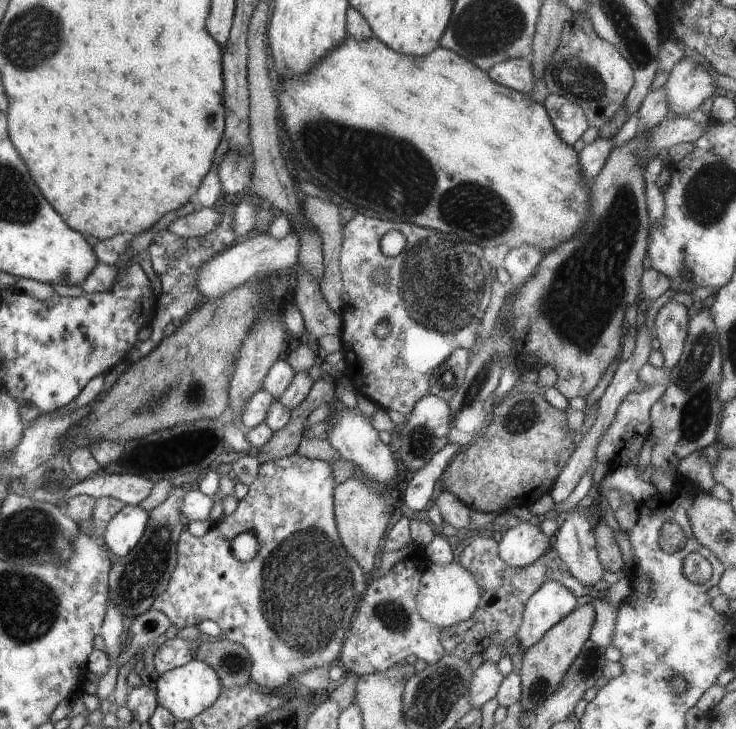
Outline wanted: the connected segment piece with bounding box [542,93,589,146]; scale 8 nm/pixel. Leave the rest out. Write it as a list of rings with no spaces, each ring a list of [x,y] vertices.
[[[549,93],[542,102],[555,134],[565,146],[572,146],[588,128],[585,112],[564,96]]]

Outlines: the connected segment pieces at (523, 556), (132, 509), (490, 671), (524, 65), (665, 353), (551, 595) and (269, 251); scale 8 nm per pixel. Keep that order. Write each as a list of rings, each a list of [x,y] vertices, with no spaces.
[[[521,521],[502,534],[498,556],[507,566],[524,567],[549,549],[551,539],[549,526],[534,526]]]
[[[125,505],[105,526],[103,541],[106,548],[117,558],[125,556],[145,530],[149,513],[138,505]]]
[[[485,661],[475,671],[469,684],[469,706],[481,707],[487,700],[493,698],[503,676],[497,670],[495,662]]]
[[[526,58],[507,59],[493,64],[485,74],[494,83],[501,84],[511,90],[523,94],[531,94],[533,90],[533,74],[531,74],[530,60]]]
[[[669,300],[659,308],[653,324],[663,367],[672,369],[679,360],[686,337],[687,309],[681,303]]]
[[[545,581],[525,602],[515,636],[522,650],[533,646],[577,606],[573,592],[557,581]]]
[[[291,231],[284,238],[275,240],[265,233],[259,233],[253,238],[234,243],[227,250],[211,257],[201,269],[197,270],[195,286],[202,296],[202,301],[223,296],[225,292],[236,286],[245,284],[249,278],[263,273],[279,272],[297,263],[296,254],[299,248],[299,238]]]

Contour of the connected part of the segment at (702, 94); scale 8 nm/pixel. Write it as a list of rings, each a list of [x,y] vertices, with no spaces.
[[[689,57],[675,62],[663,85],[668,116],[686,117],[707,97],[718,93],[718,87],[706,70]]]

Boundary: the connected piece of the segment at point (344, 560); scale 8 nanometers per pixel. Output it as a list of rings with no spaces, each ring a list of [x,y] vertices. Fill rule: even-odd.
[[[295,452],[261,463],[257,478],[229,516],[222,515],[200,537],[182,531],[176,546],[175,568],[165,590],[149,609],[165,614],[170,625],[177,629],[196,626],[205,619],[216,622],[225,640],[241,644],[247,650],[251,662],[249,679],[266,692],[293,683],[292,676],[296,674],[336,663],[368,576],[339,540],[333,514],[333,489],[331,461],[311,460]],[[240,532],[249,532],[257,539],[257,552],[247,562],[233,558],[229,548],[231,539]]]

